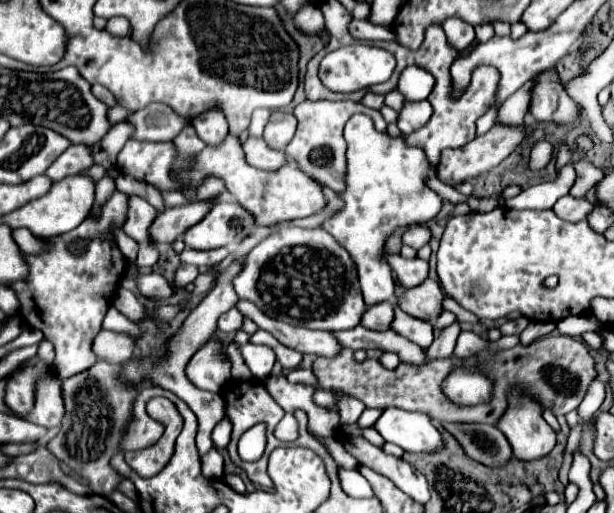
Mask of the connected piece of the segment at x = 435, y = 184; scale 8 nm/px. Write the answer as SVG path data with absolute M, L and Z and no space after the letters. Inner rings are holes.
M431 176L427 180L427 185L444 200L452 202L453 195L453 203L456 204L457 202L456 196L457 194L460 193L455 189L453 189L451 186L442 183L436 176Z

